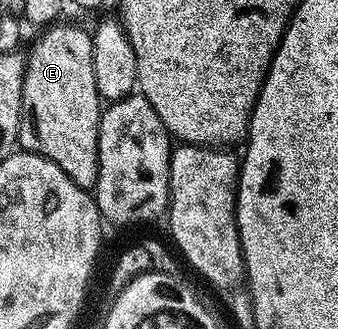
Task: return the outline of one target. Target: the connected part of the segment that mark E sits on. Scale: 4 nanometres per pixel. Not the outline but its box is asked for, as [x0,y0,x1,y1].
[20,24,102,191]

